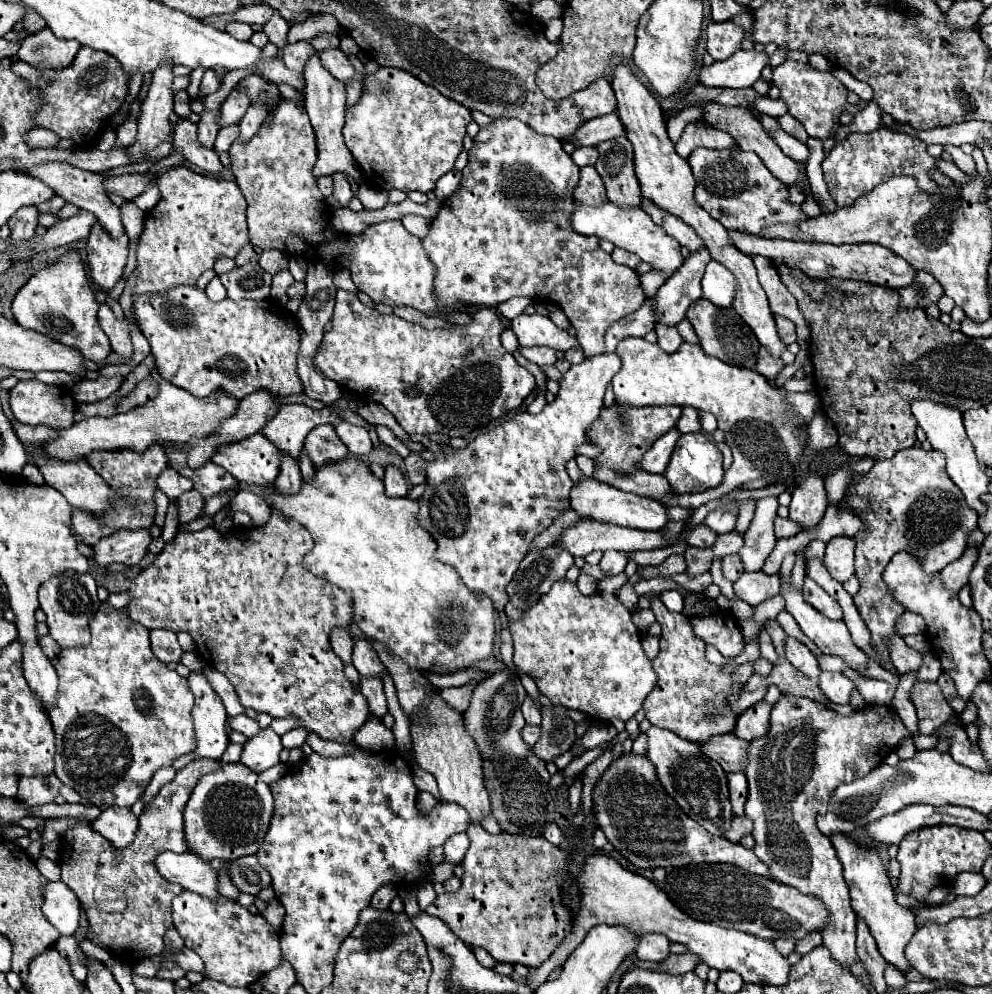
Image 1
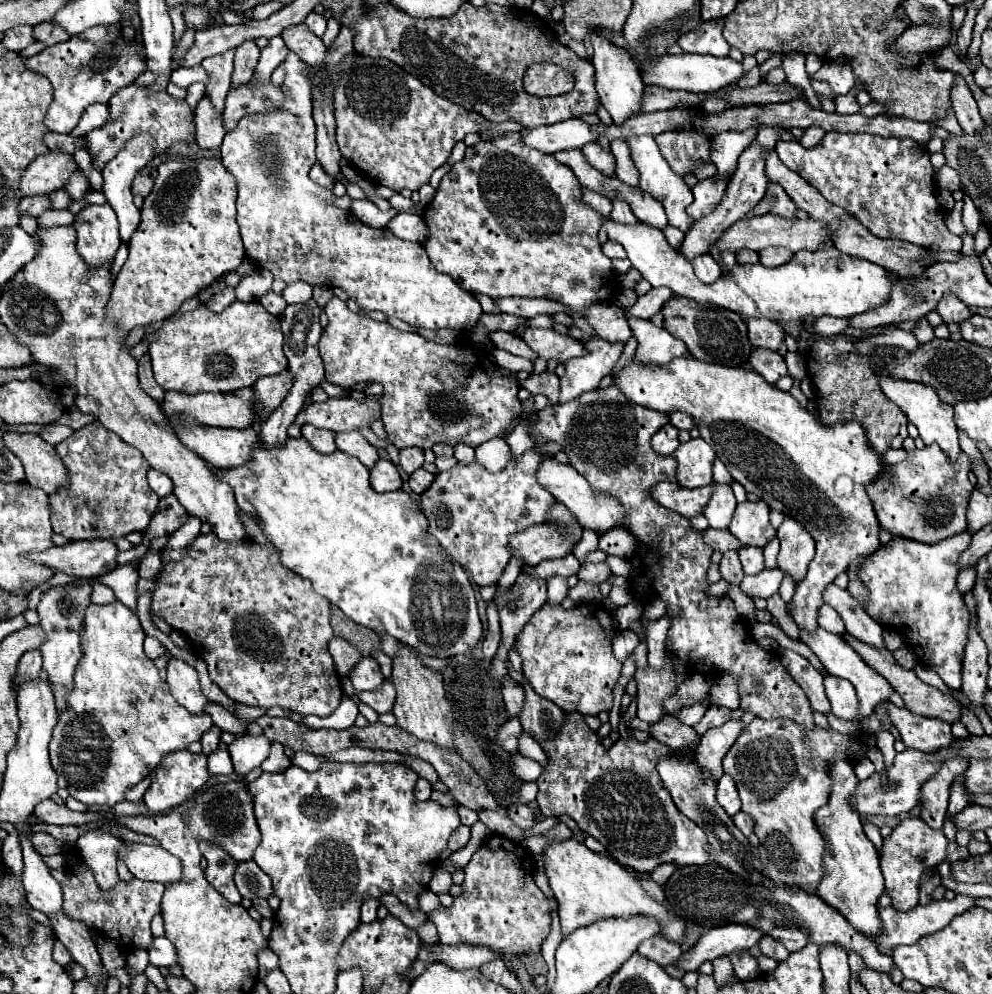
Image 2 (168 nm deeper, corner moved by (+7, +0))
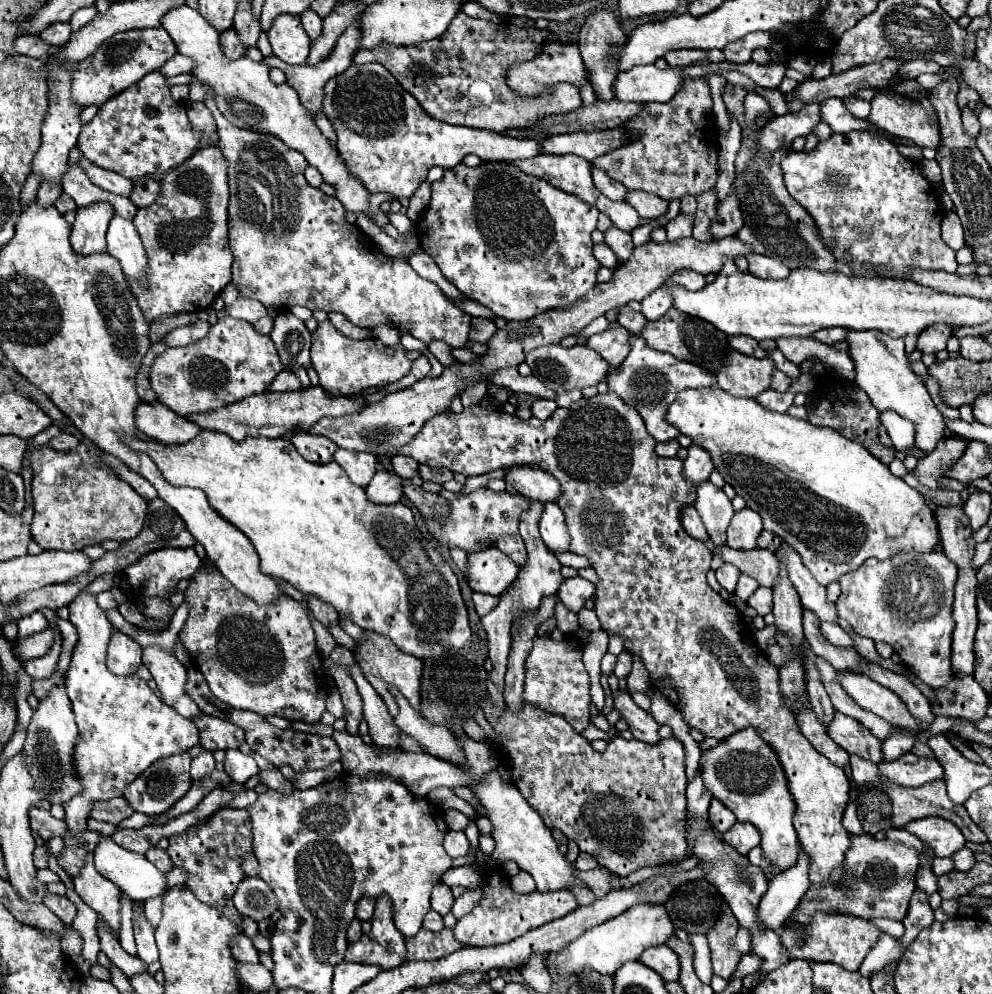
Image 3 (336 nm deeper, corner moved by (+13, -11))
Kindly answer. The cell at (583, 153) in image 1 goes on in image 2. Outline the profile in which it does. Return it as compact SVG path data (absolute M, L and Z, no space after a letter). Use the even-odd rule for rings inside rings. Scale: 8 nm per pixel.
M590 143L590 145L584 145L582 147L582 155L584 159L598 171L606 173L606 175L614 175L614 167L616 167L616 161L612 157L612 153L606 153L598 143Z

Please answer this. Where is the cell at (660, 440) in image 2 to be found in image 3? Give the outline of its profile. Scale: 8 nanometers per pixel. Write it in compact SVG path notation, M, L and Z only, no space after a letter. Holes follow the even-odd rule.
M676 438L674 440L668 440L668 442L658 442L656 444L656 454L658 456L676 456L678 448L680 448L680 444L678 444Z

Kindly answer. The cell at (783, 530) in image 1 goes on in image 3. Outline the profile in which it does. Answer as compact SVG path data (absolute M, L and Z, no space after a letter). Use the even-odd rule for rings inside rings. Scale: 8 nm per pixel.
M744 508L734 514L728 526L726 544L736 550L752 550L756 548L756 538L760 532L762 532L762 518L754 510Z

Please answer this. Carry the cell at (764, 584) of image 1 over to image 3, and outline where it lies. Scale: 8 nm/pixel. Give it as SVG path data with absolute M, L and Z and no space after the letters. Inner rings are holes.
M758 588L750 598L748 606L752 606L760 616L766 616L772 612L772 590L770 588Z

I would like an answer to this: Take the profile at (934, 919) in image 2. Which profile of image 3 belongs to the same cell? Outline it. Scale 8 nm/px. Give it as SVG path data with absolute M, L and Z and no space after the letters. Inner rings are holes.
M882 934L880 940L878 940L878 944L876 944L876 946L868 952L868 956L864 958L864 962L862 962L862 966L860 966L858 972L860 972L864 978L870 978L872 974L880 972L886 964L898 960L902 954L904 954L904 948L898 944L898 940L894 940L894 938L888 936L888 934Z

